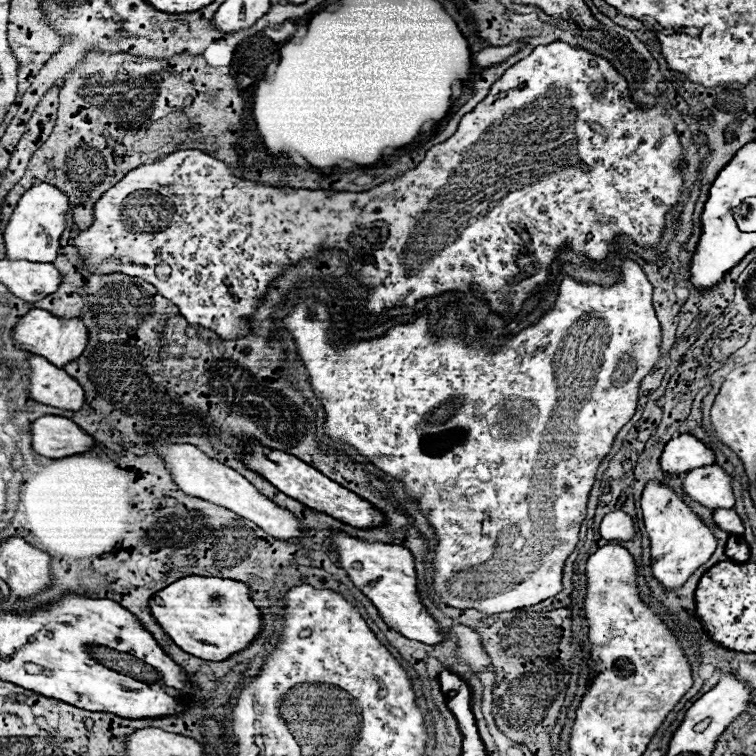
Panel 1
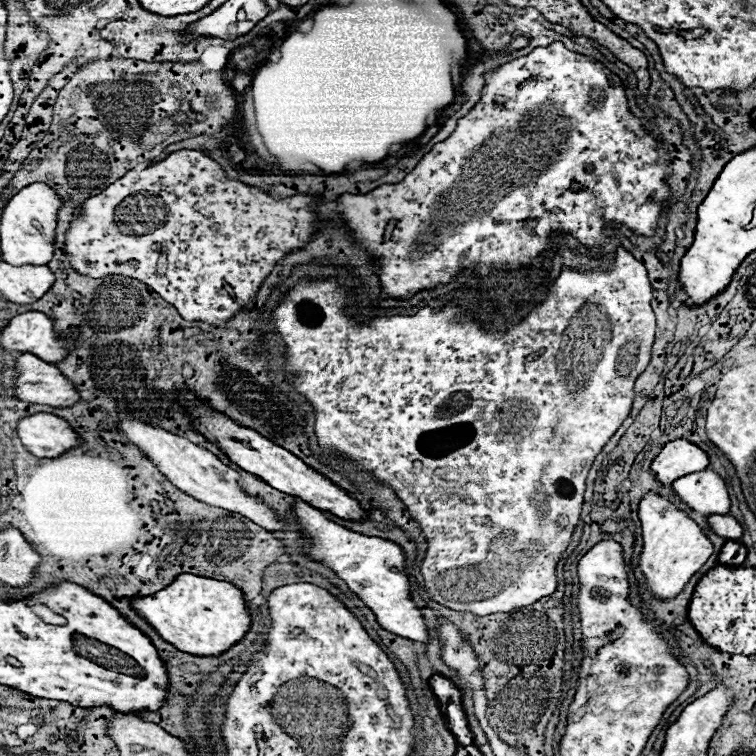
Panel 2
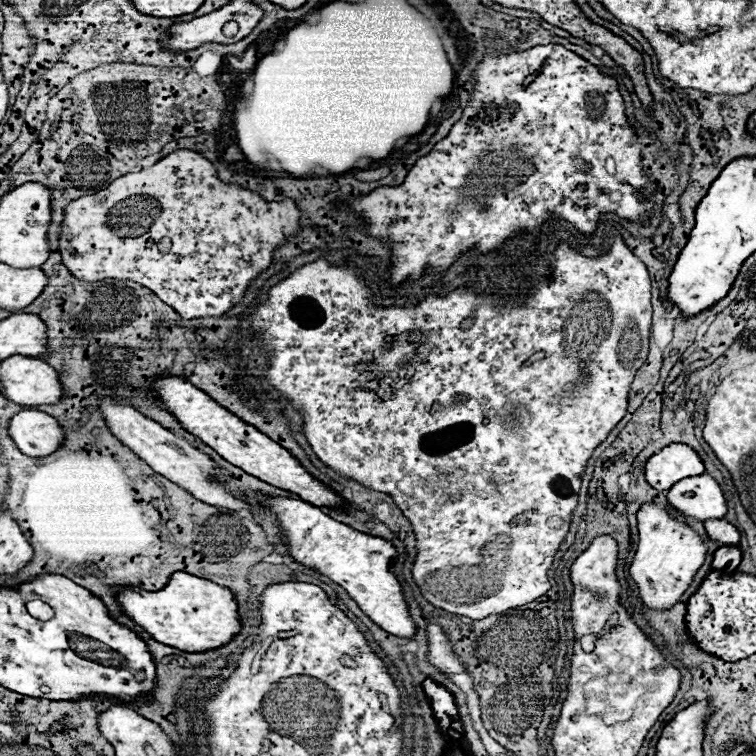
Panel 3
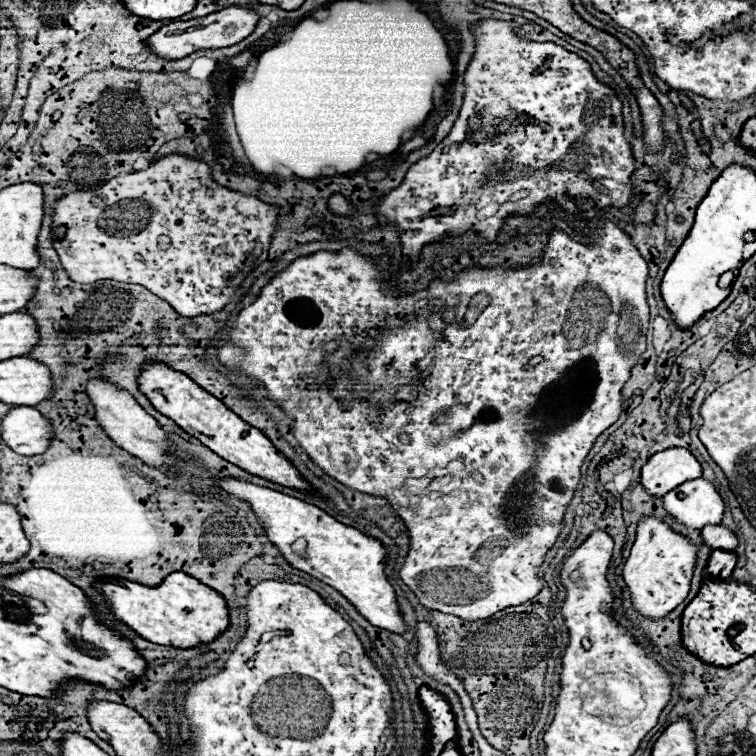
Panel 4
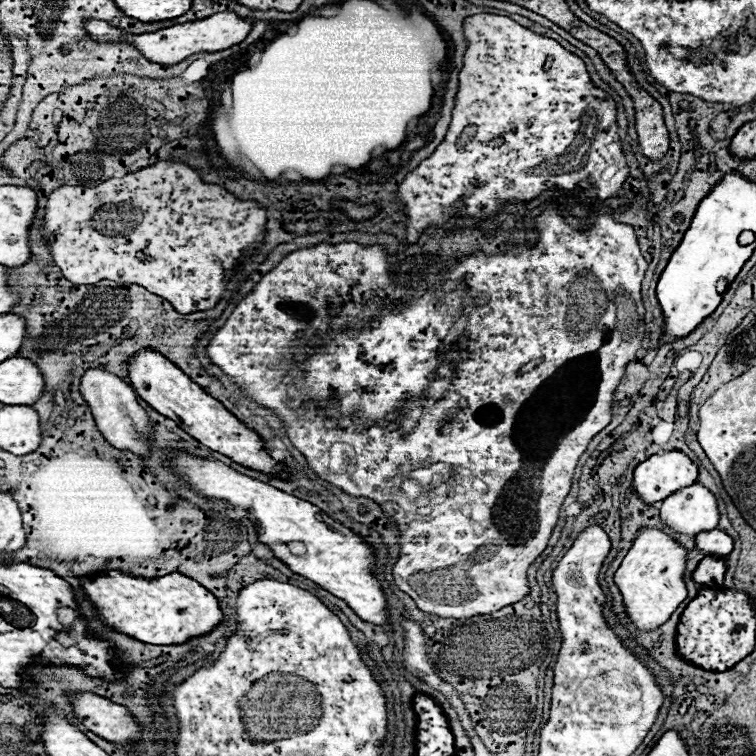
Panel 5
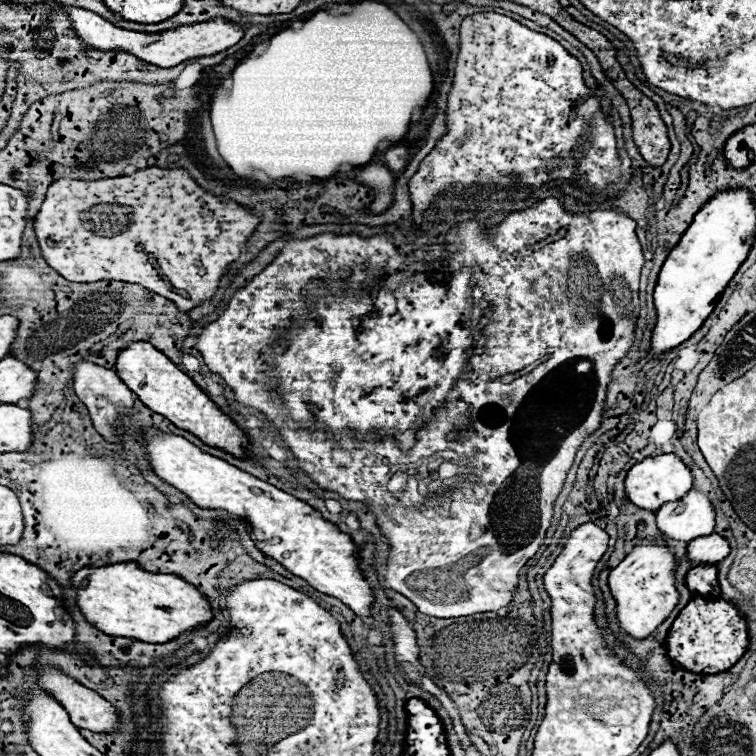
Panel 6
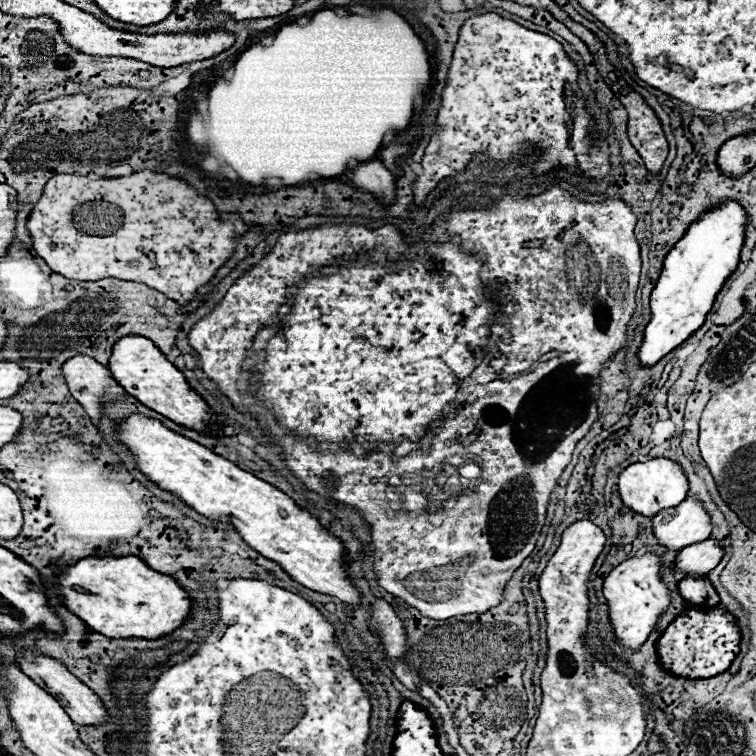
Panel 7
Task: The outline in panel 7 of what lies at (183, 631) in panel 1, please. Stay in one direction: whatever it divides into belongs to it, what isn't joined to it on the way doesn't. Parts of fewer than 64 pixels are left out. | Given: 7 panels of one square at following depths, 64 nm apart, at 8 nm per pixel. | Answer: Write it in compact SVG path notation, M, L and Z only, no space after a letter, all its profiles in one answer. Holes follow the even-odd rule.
M88 556L76 564L62 566L56 572L56 590L62 604L82 618L92 630L108 638L146 638L156 640L164 634L174 632L190 614L188 594L178 586L178 582L166 574L160 574L146 566L140 556Z

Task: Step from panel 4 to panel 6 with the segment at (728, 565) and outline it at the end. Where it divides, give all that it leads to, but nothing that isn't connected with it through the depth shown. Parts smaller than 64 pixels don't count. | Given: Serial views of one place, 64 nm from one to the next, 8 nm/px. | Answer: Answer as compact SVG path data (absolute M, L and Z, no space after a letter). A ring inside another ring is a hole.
M696 566L696 568L688 570L684 582L686 582L686 588L690 590L690 594L702 596L704 600L718 600L720 588L718 588L716 572L718 572L718 566Z

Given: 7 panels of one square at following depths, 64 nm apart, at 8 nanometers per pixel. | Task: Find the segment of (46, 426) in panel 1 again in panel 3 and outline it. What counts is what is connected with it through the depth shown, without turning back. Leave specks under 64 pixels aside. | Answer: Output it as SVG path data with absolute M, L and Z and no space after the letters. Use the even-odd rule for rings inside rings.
M24 408L10 418L8 436L22 454L48 456L62 444L64 432L52 416L34 408Z

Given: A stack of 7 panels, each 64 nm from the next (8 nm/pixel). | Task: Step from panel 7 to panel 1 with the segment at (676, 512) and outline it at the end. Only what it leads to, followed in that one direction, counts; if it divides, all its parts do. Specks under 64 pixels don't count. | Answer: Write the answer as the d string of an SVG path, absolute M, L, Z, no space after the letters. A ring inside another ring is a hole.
M716 464L690 470L682 480L682 492L710 510L734 506L732 478Z

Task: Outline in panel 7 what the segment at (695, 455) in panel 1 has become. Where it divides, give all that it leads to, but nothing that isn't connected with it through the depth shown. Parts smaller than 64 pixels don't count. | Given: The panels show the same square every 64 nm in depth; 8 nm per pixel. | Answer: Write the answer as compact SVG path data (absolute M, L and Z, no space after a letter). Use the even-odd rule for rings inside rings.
M654 458L648 462L630 464L626 470L620 472L616 486L618 486L620 500L626 508L630 508L632 512L642 514L642 516L654 516L654 514L658 514L658 510L678 506L686 498L688 480L676 462L672 462L668 458Z

